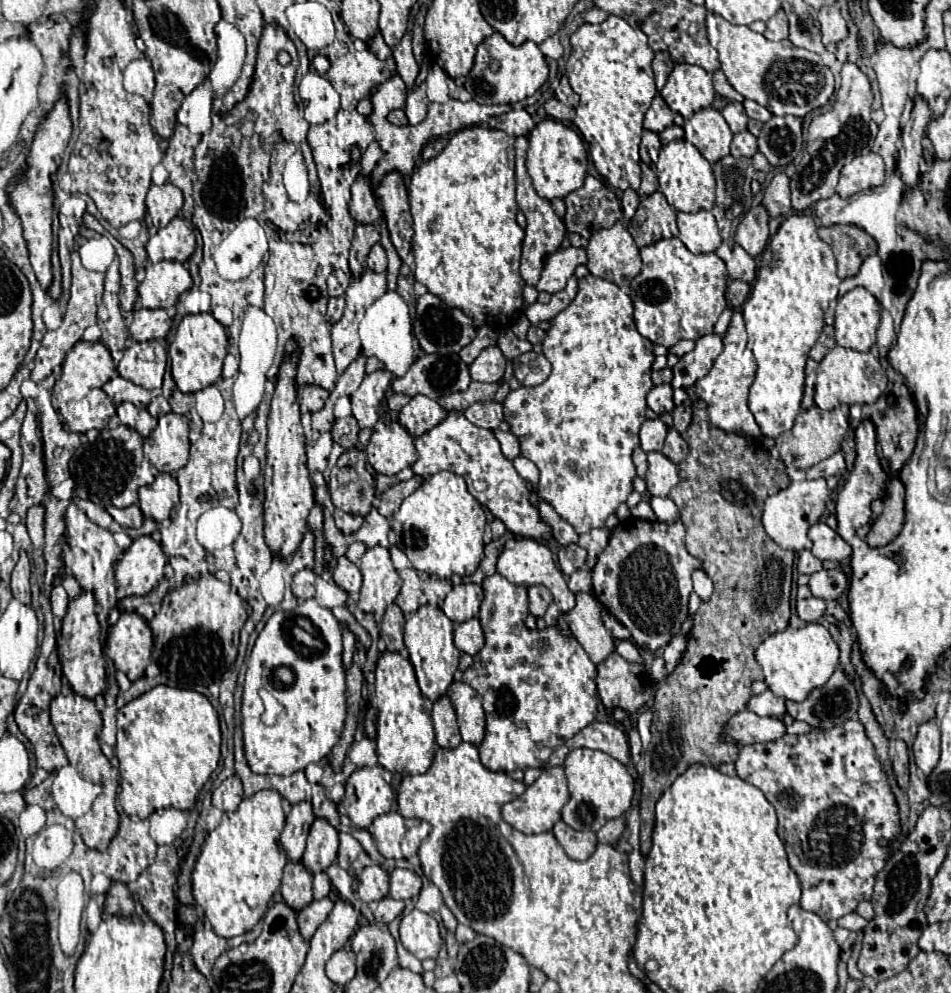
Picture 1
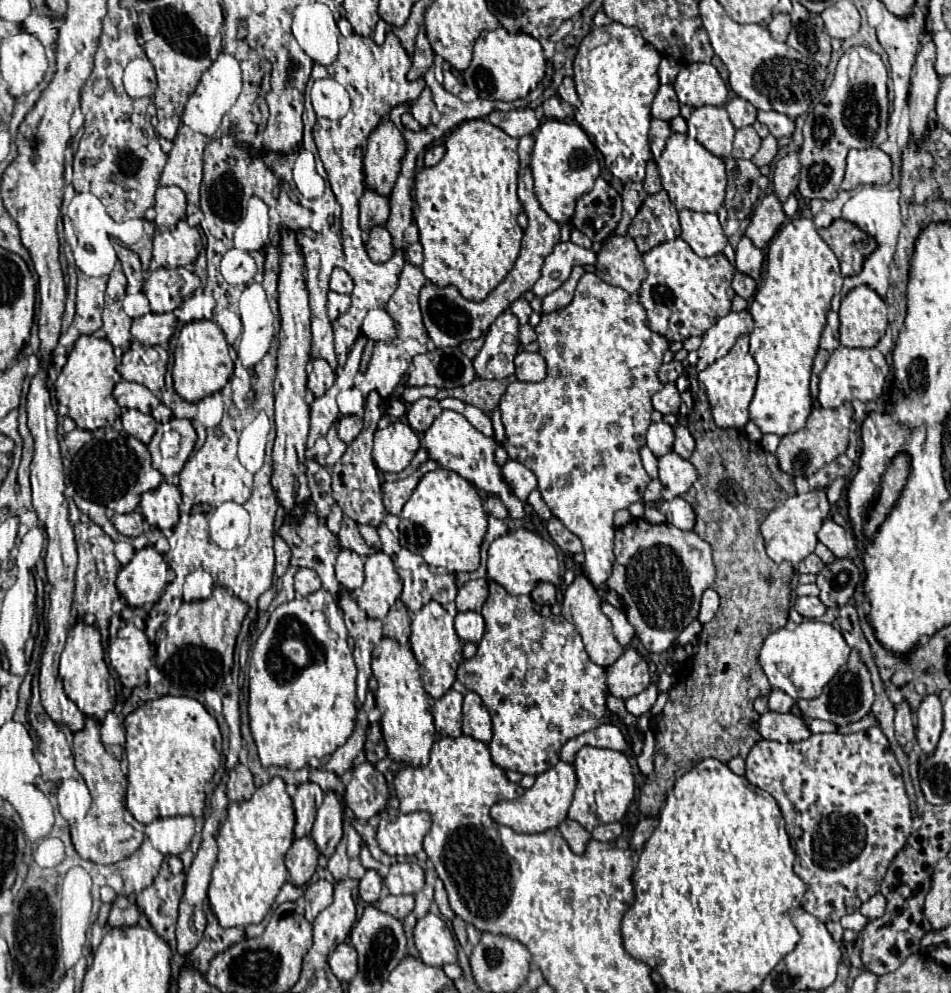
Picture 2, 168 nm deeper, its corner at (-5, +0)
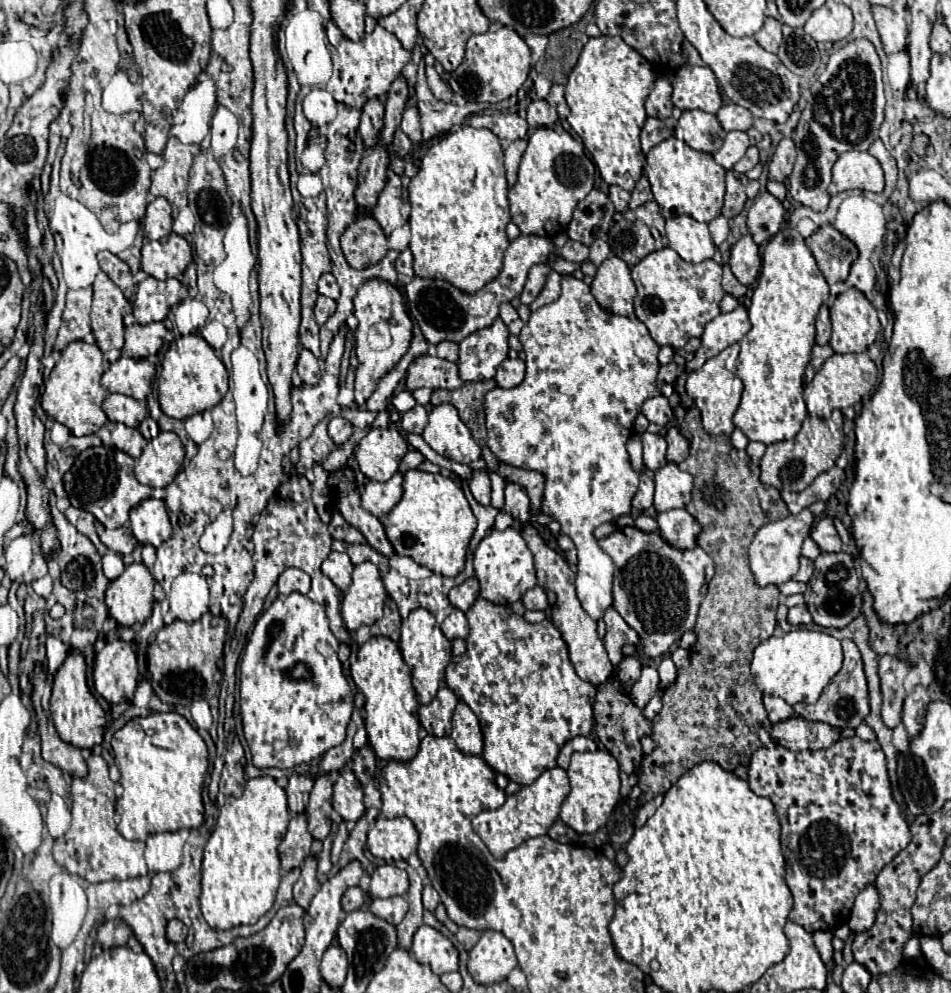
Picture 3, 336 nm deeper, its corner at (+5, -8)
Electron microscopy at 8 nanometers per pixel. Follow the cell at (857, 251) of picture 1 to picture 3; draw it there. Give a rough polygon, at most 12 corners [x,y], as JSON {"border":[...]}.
{"border":[[833,225],[805,243],[829,285],[845,281],[859,257],[855,243]]}

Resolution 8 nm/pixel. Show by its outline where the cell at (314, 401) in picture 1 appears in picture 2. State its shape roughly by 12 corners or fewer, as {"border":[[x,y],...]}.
{"border":[[325,359],[311,361],[309,389],[323,395],[335,381]]}

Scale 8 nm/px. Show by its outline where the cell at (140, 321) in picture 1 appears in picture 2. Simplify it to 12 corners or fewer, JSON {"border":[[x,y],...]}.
{"border":[[173,313],[133,319],[141,345],[165,345],[177,327]]}

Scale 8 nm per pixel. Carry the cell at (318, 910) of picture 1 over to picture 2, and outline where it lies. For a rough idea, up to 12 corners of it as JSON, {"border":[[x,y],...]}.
{"border":[[333,883],[305,889],[305,919],[313,923],[333,899]]}

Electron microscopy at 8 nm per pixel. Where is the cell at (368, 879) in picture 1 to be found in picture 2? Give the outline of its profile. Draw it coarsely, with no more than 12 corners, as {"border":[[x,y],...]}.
{"border":[[369,869],[359,881],[359,897],[365,903],[377,903],[383,879]]}

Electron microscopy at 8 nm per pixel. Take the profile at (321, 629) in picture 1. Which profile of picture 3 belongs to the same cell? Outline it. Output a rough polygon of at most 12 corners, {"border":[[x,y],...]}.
{"border":[[291,593],[241,657],[255,767],[345,741],[351,687],[325,609]]}

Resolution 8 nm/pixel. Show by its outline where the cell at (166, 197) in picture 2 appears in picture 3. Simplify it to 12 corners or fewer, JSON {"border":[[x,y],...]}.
{"border":[[153,199],[145,213],[149,239],[167,239],[173,217],[167,199]]}

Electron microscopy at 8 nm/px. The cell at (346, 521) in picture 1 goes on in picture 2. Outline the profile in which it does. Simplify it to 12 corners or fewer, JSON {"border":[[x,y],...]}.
{"border":[[343,519],[339,543],[343,549],[357,551],[361,557],[375,553],[359,535],[357,523]]}

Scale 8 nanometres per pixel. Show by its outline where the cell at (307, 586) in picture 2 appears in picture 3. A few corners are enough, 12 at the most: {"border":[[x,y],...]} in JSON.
{"border":[[295,567],[279,575],[277,587],[281,595],[293,591],[307,595],[311,579]]}

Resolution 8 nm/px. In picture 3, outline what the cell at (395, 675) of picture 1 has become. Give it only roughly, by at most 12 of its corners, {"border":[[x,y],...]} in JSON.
{"border":[[371,637],[351,665],[379,759],[419,751],[417,695],[397,643]]}

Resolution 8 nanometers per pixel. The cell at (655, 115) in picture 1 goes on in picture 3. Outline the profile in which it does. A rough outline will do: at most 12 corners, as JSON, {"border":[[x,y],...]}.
{"border":[[659,77],[645,101],[649,117],[671,117],[671,83]]}

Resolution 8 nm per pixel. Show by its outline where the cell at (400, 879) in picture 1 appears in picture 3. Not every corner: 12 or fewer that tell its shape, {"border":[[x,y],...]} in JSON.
{"border":[[395,865],[371,875],[371,897],[405,895],[409,879]]}

